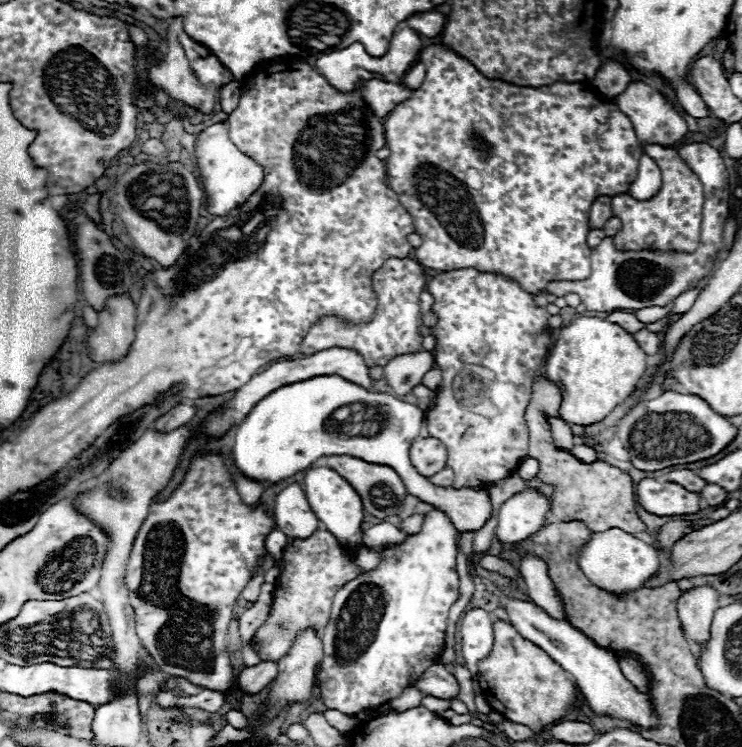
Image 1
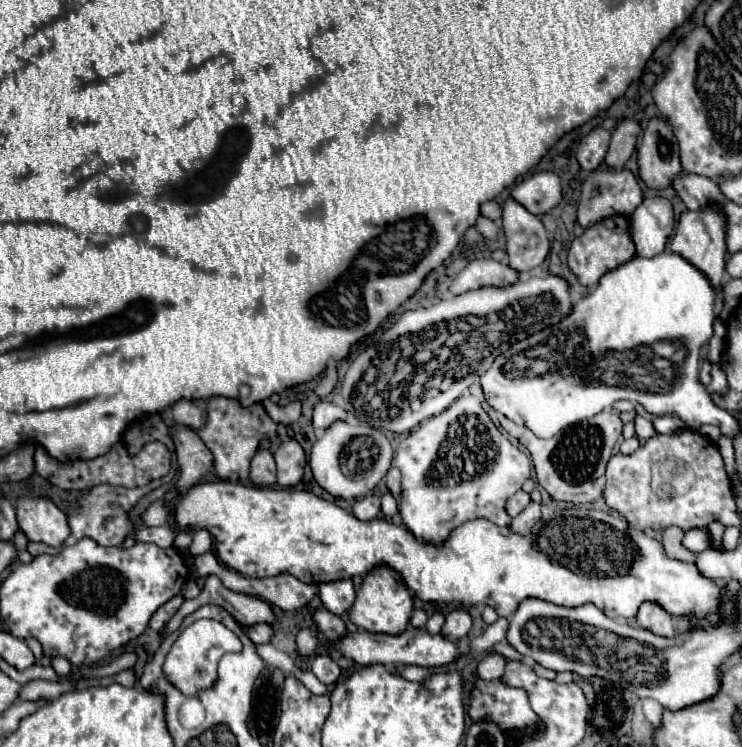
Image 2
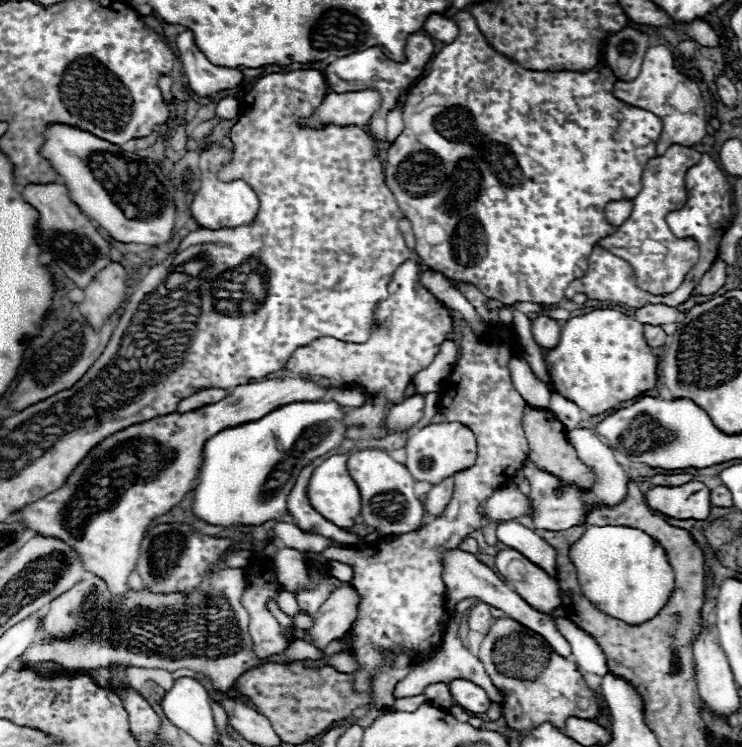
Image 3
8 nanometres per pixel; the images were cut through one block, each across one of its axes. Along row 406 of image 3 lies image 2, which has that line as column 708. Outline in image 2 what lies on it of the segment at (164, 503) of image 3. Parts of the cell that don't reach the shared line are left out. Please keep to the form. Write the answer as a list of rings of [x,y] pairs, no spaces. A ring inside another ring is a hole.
[[[712,202],[696,212],[684,210],[680,214],[678,228],[670,242],[670,248],[682,254],[684,258],[690,258],[690,262],[694,262],[694,266],[698,266],[700,270],[706,270],[706,274],[710,274],[710,282],[714,282],[714,286],[720,286],[722,276],[724,276],[724,266],[726,266],[726,260],[724,260],[726,256],[726,214],[722,210],[722,204]]]

